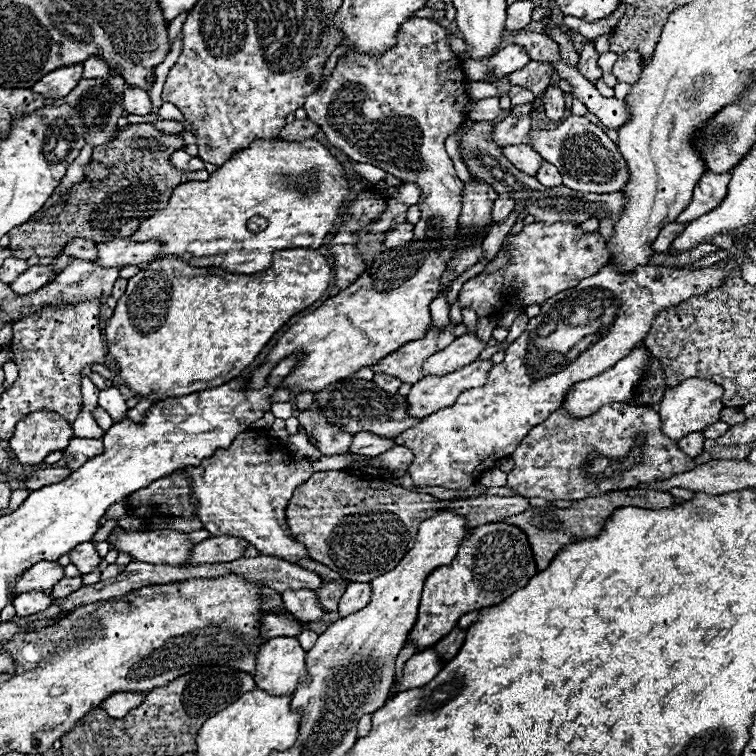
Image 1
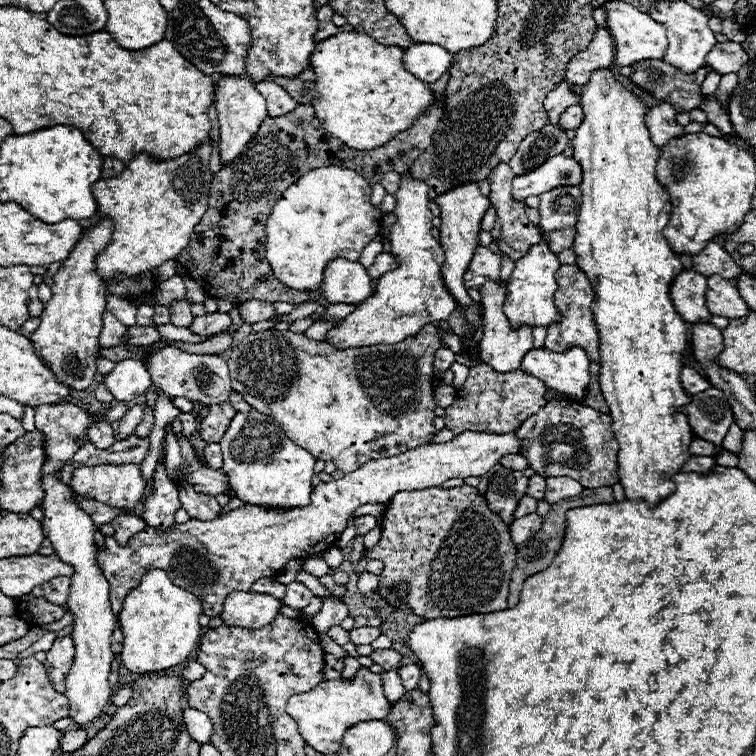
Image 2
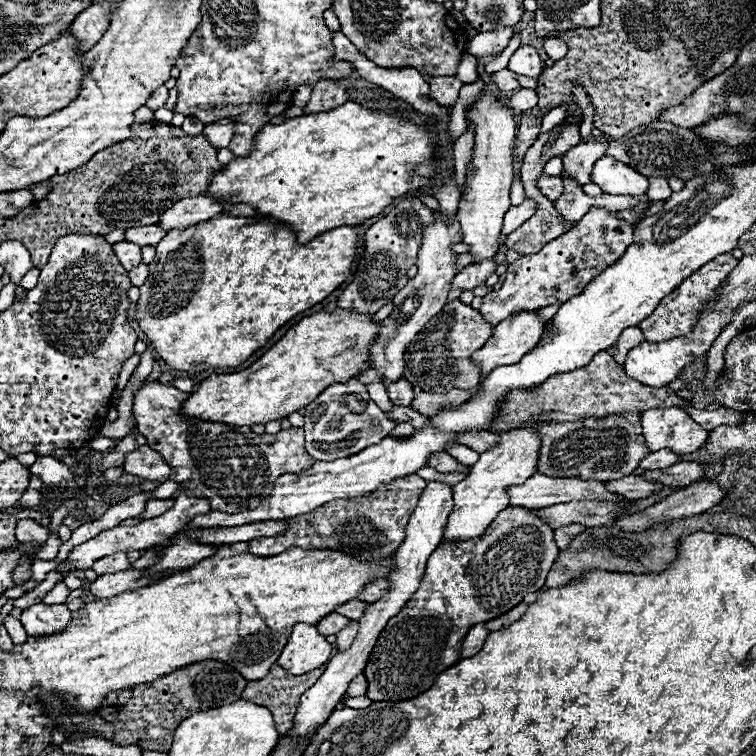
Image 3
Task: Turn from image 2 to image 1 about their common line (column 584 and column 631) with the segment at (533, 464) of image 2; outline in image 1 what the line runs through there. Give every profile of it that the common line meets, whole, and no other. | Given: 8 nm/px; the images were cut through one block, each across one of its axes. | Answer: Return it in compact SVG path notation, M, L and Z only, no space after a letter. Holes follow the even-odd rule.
M624 402L602 406L588 418L572 418L564 410L556 410L548 420L528 432L510 458L514 460L514 470L508 474L506 486L518 490L518 494L524 498L540 496L546 500L580 500L588 496L602 496L612 490L634 488L640 482L660 482L672 474L694 470L698 466L694 456L684 454L678 448L678 442L672 442L662 434L660 416L650 406L630 406Z

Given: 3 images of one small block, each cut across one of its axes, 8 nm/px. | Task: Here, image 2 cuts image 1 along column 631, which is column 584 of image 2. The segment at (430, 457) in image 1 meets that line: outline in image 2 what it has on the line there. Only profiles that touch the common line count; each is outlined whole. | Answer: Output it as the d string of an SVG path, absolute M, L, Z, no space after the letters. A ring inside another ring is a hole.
M562 264L556 272L556 282L558 282L558 290L554 294L554 304L558 308L560 318L558 322L548 326L544 346L558 354L566 352L572 346L580 346L592 362L600 362L600 342L598 342L598 332L590 310L590 304L594 302L594 294L592 294L592 284L588 276L576 264Z

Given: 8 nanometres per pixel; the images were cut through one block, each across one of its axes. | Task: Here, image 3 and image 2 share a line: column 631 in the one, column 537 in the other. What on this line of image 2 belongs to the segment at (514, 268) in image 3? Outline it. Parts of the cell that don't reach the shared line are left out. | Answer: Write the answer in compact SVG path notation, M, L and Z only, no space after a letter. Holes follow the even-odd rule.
M498 164L492 174L488 176L490 180L490 206L496 210L496 222L494 222L494 228L490 230L494 242L498 244L498 254L500 256L508 256L512 262L518 262L528 250L530 246L534 244L540 244L542 242L542 228L538 224L532 224L526 216L526 204L524 202L516 202L512 198L512 180L514 180L514 174L510 170L508 164Z

